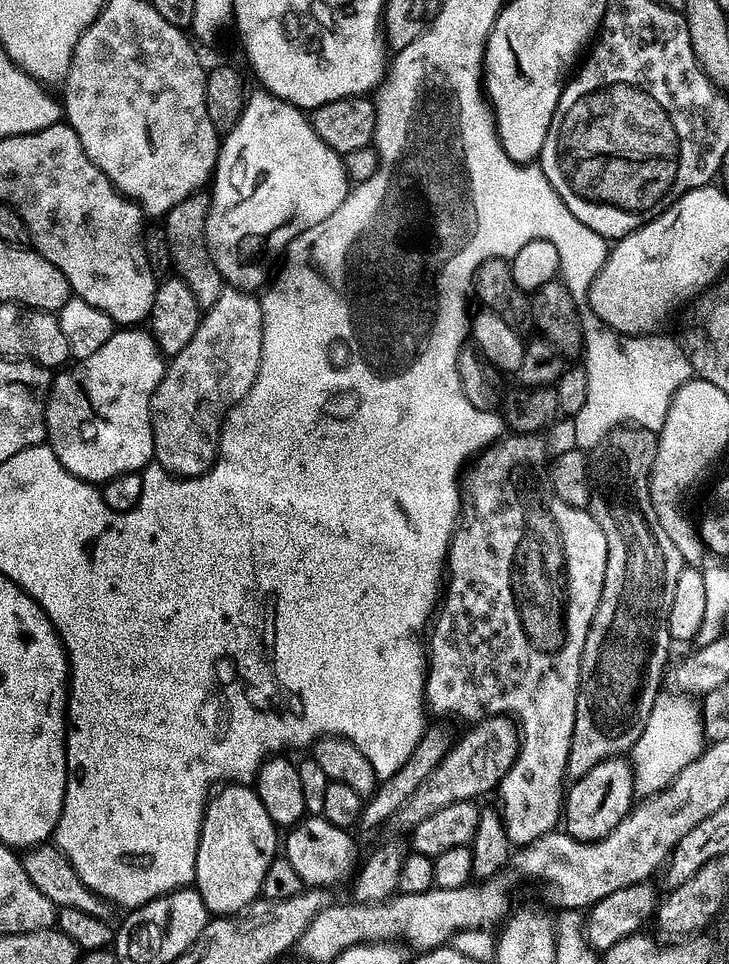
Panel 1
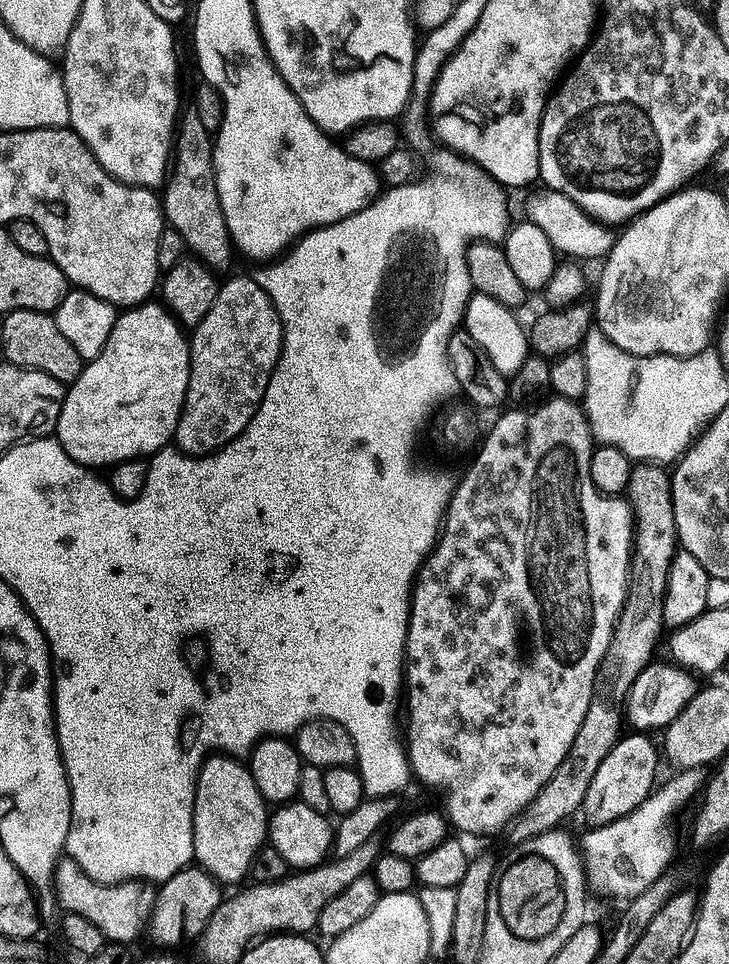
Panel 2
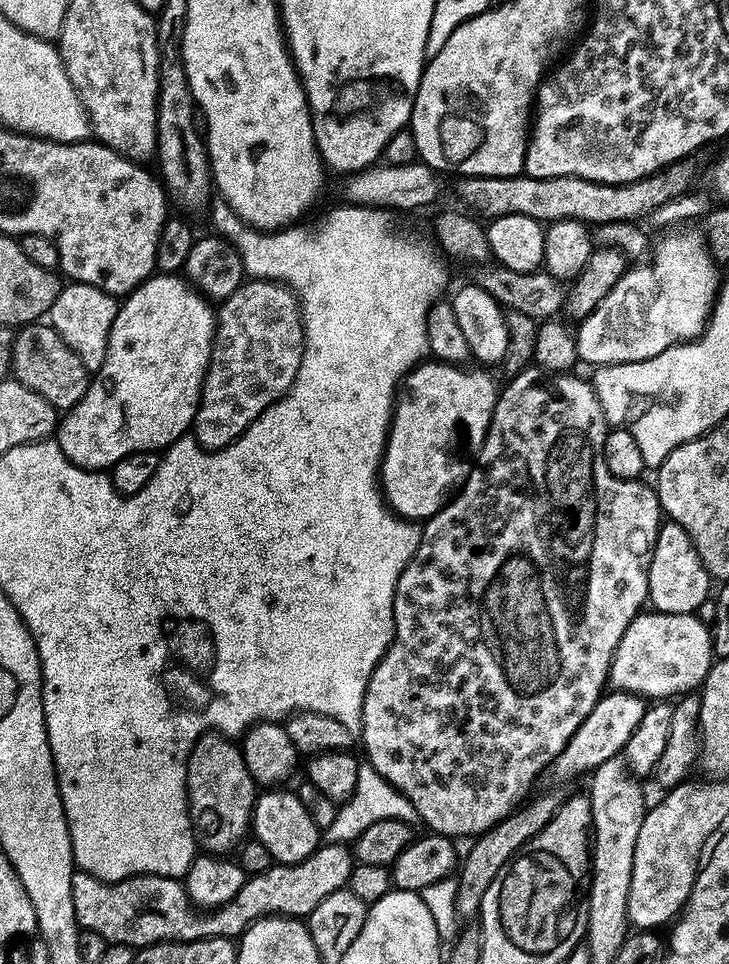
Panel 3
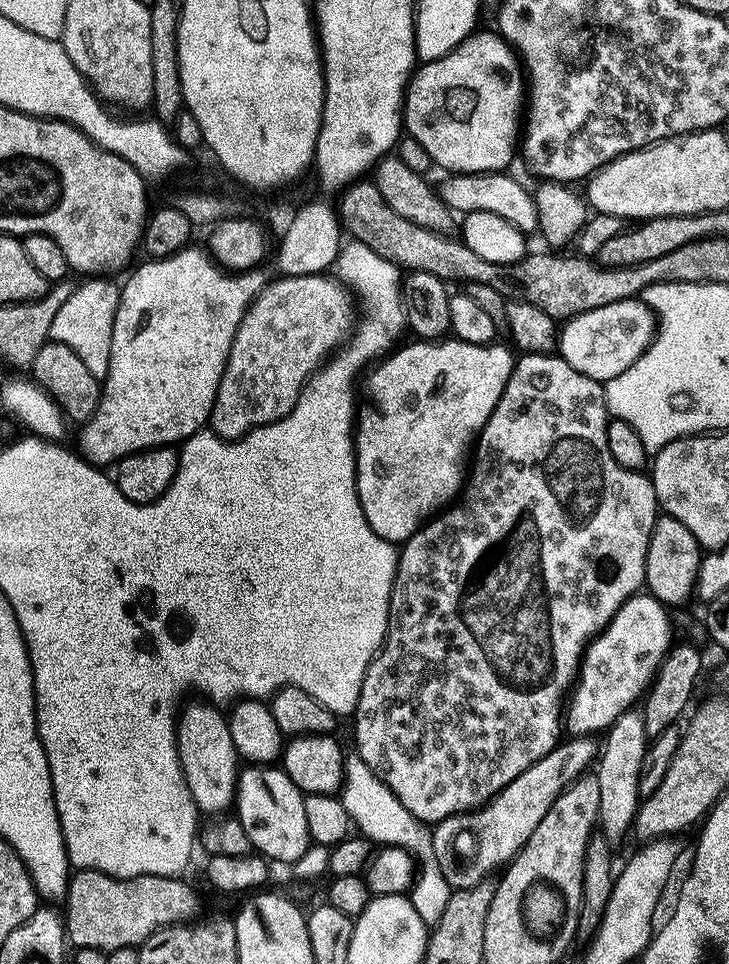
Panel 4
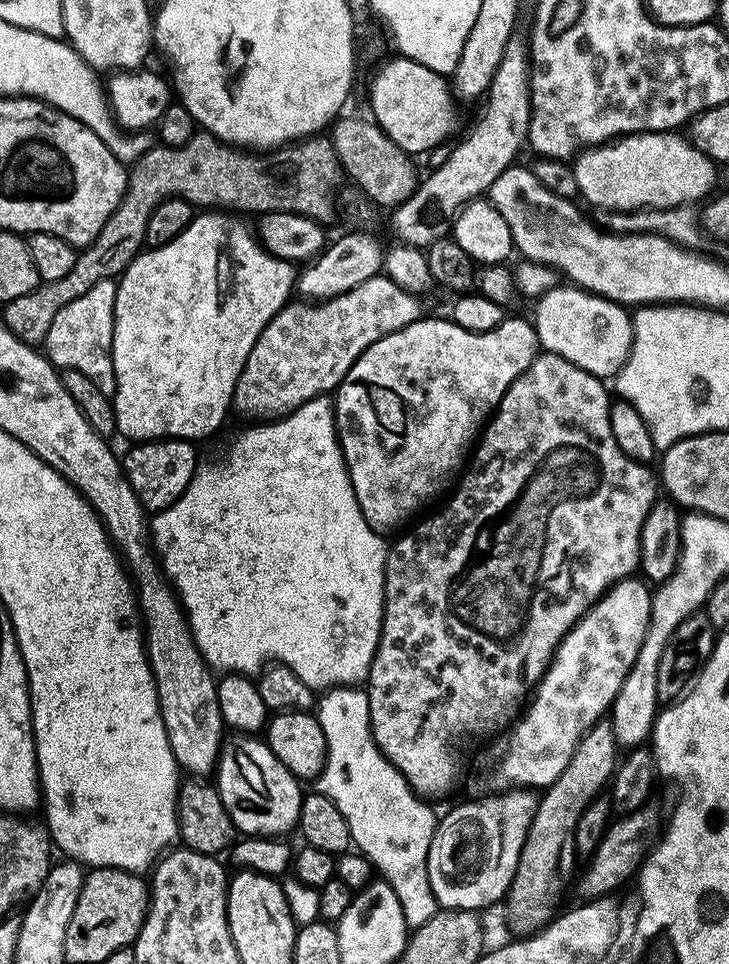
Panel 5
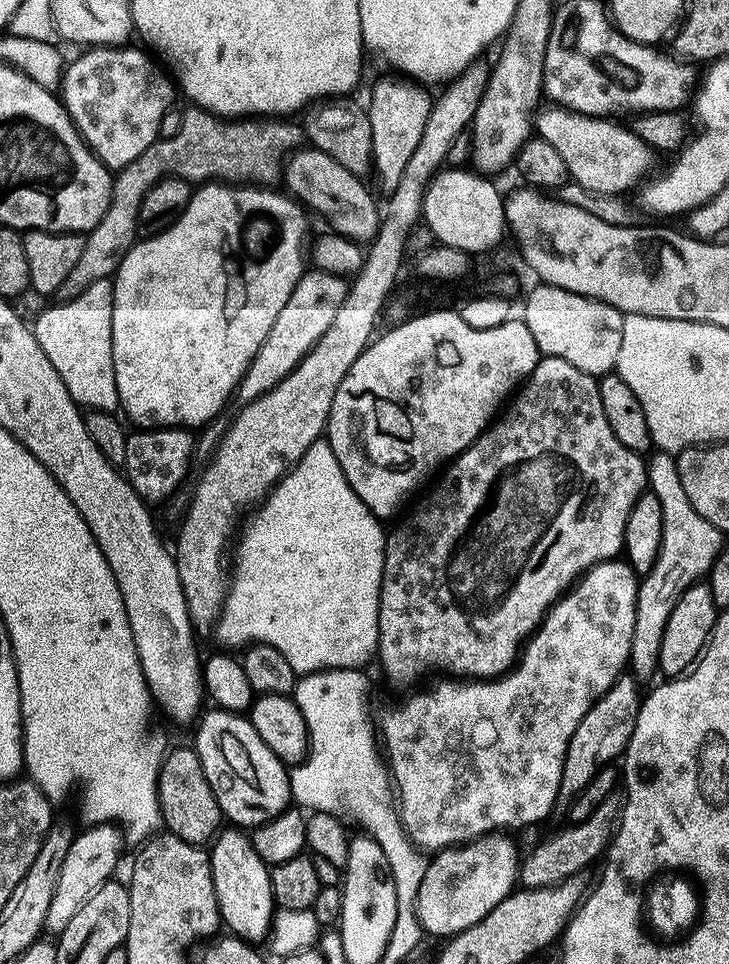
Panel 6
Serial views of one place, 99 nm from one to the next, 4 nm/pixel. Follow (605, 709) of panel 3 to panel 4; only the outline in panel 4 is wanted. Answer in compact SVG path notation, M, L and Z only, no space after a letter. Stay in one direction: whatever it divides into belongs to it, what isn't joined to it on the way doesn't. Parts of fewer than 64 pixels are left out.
M581 736L569 739L569 741L569 744L568 741L561 743L560 747L552 751L546 759L538 762L530 770L526 770L526 774L522 774L522 778L518 778L513 784L506 786L506 790L502 790L500 796L495 796L479 811L463 812L461 816L451 816L443 820L441 824L435 825L430 851L436 855L434 863L442 870L446 882L452 889L477 888L491 877L488 876L491 872L499 873L501 869L511 864L526 846L526 842L530 842L534 830L538 830L538 826L542 826L542 818L546 818L546 814L550 814L554 802L558 802L561 794L575 780L579 780L591 769L588 768L591 764L593 767L597 763L598 744L595 744L592 736Z

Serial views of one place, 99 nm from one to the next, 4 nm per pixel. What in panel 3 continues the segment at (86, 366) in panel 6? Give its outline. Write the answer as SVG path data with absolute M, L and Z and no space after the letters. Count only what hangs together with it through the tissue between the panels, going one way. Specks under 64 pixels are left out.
M72 282L61 291L59 298L54 302L50 313L50 327L62 337L66 346L70 346L70 350L74 350L74 354L78 354L78 358L82 358L82 362L86 362L88 371L95 374L102 370L106 362L110 334L114 330L114 322L119 313L120 304L117 297L94 286Z

